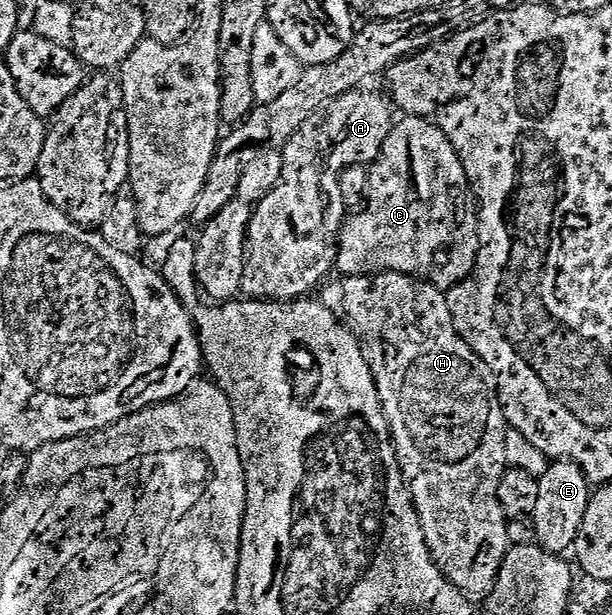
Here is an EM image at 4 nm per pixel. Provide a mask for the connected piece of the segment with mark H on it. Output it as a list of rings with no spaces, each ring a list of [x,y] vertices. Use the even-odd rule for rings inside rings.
[[[379,272],[373,276],[351,276],[343,279],[342,284],[342,308],[344,320],[352,329],[355,336],[362,341],[363,349],[366,353],[366,361],[370,363],[370,369],[374,375],[374,381],[378,387],[384,412],[388,418],[390,433],[396,446],[398,461],[402,467],[402,473],[406,479],[406,485],[410,487],[410,497],[414,499],[414,508],[418,512],[420,524],[424,530],[424,538],[428,542],[428,550],[436,562],[436,566],[465,596],[473,597],[493,584],[498,577],[498,572],[506,560],[506,553],[512,547],[510,540],[510,527],[512,521],[504,510],[504,478],[508,470],[512,467],[510,460],[510,432],[512,425],[508,418],[508,410],[502,401],[502,391],[498,385],[498,375],[468,346],[468,342],[459,334],[454,325],[452,310],[446,301],[447,293],[417,276],[406,276],[402,272]]]

